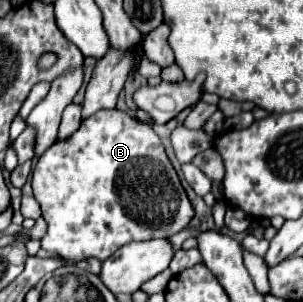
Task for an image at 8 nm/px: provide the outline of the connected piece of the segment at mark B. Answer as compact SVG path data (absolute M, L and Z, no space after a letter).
M118 108L102 110L96 116L82 120L80 128L70 138L54 142L36 162L32 190L48 224L48 230L42 238L42 248L74 262L86 260L90 256L106 260L120 246L132 240L168 238L186 228L194 216L190 200L178 180L178 174L166 158L158 134L150 124L140 122Z

